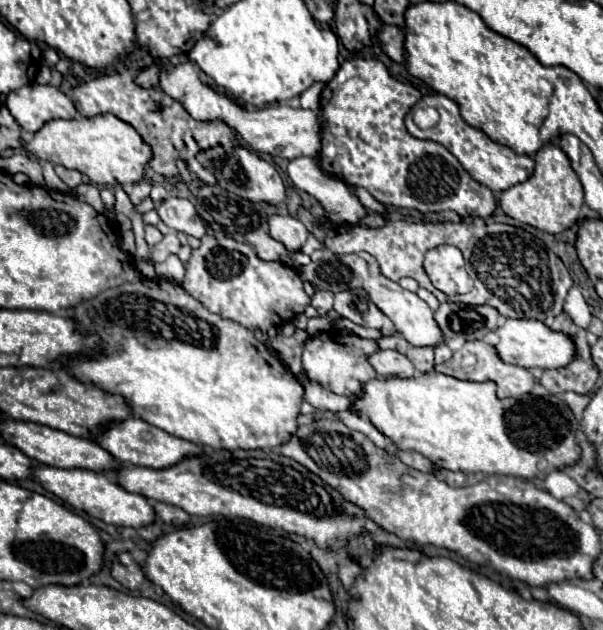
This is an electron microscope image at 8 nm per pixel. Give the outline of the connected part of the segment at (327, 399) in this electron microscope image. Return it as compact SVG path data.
M316 382L304 384L304 388L306 388L304 400L308 404L312 404L314 408L322 410L322 412L352 412L352 414L358 414L352 408L352 398L348 398L348 396L338 396L334 392L328 392L326 388L322 388Z

